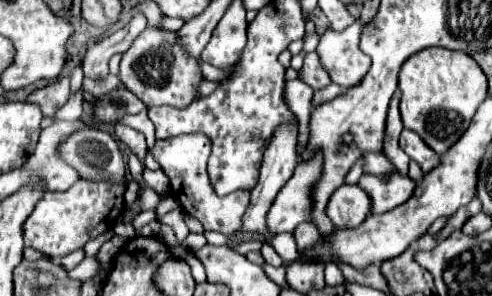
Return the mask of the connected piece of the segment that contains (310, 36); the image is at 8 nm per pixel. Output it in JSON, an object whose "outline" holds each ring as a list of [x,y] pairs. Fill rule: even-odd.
{"outline":[[[311,17],[305,22],[305,29],[304,53],[308,53],[308,51],[314,51],[314,49],[316,49],[316,43],[318,43],[318,34],[315,30],[315,23]]]}

